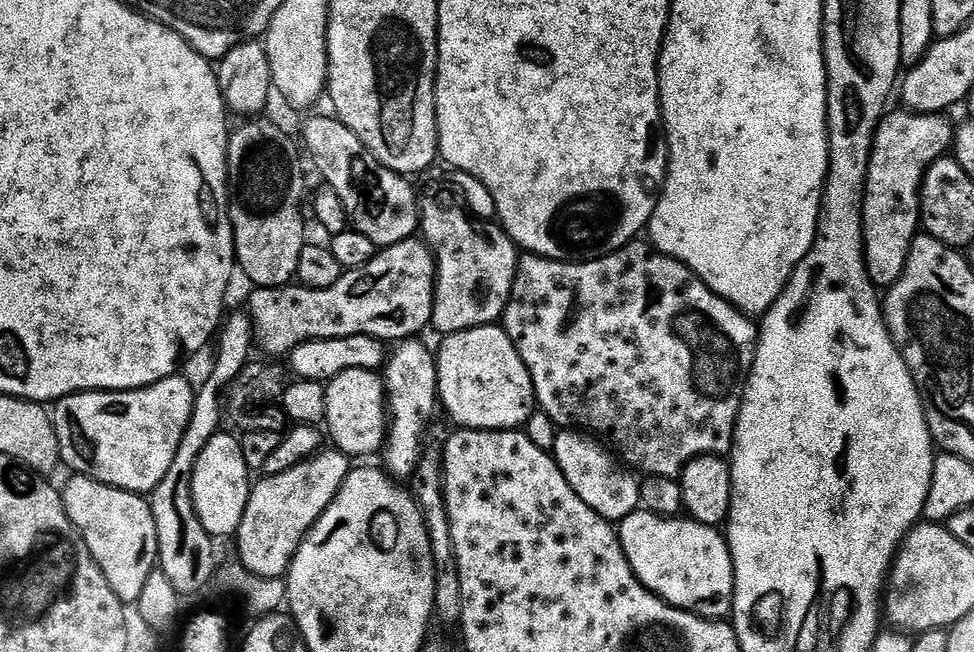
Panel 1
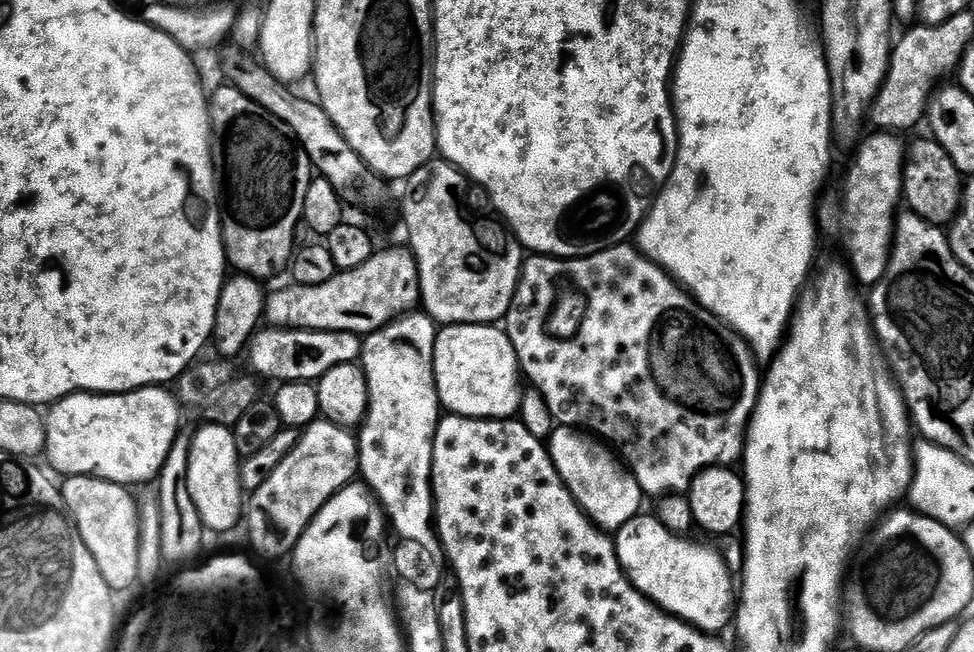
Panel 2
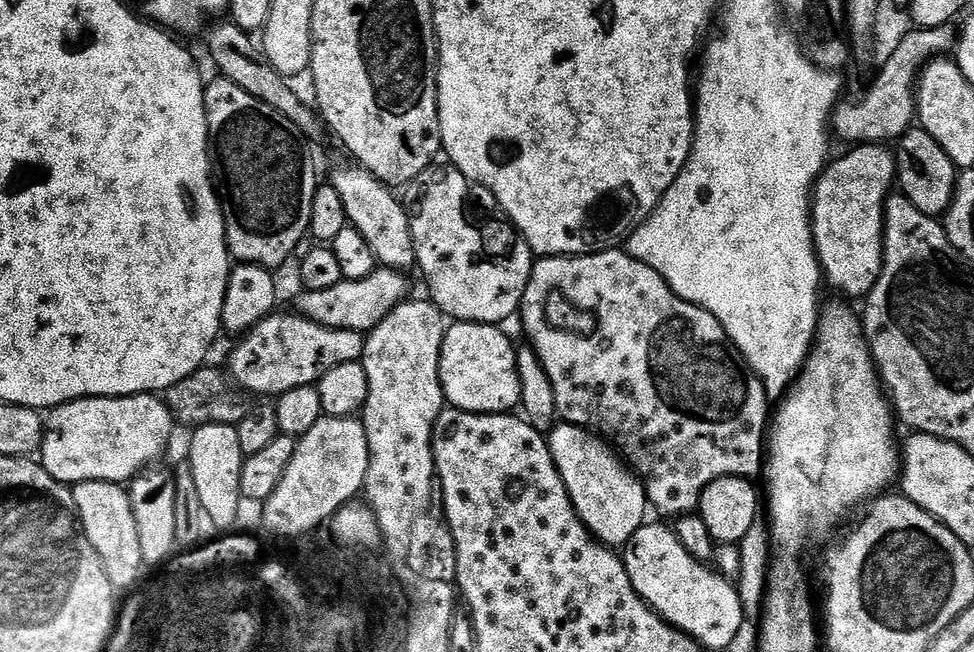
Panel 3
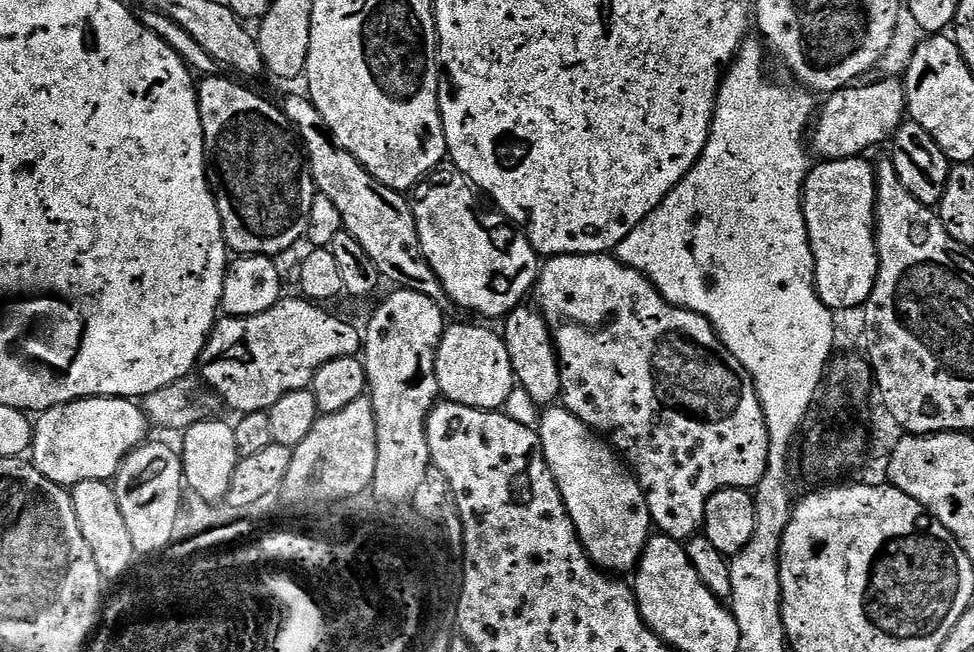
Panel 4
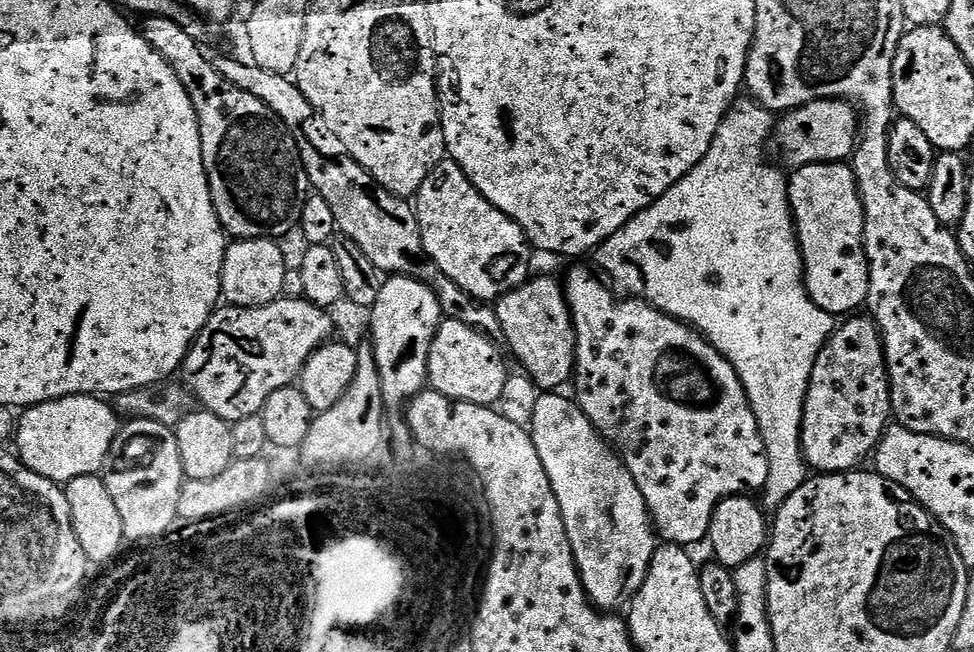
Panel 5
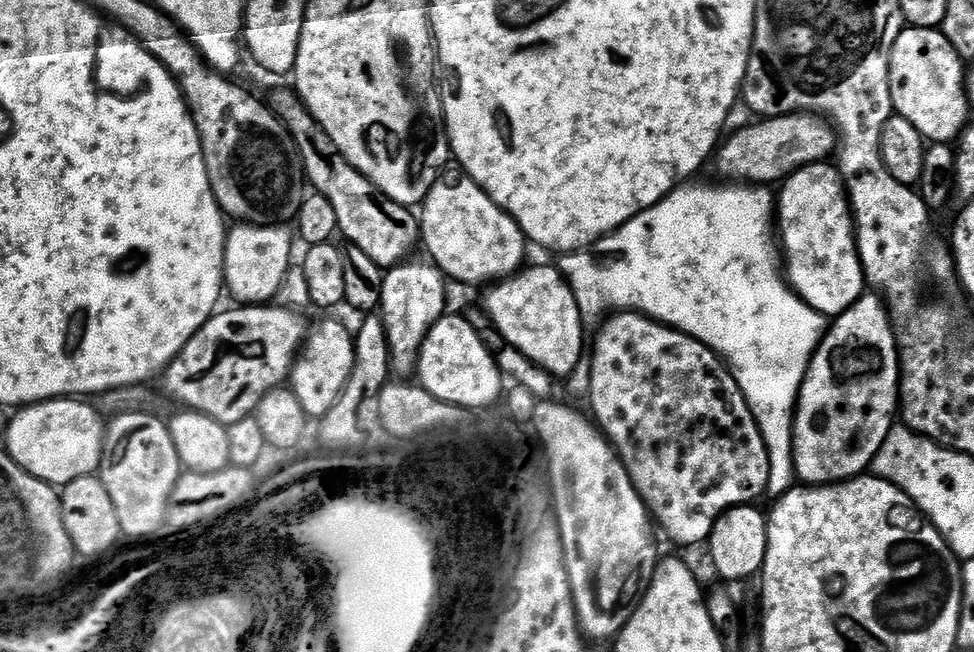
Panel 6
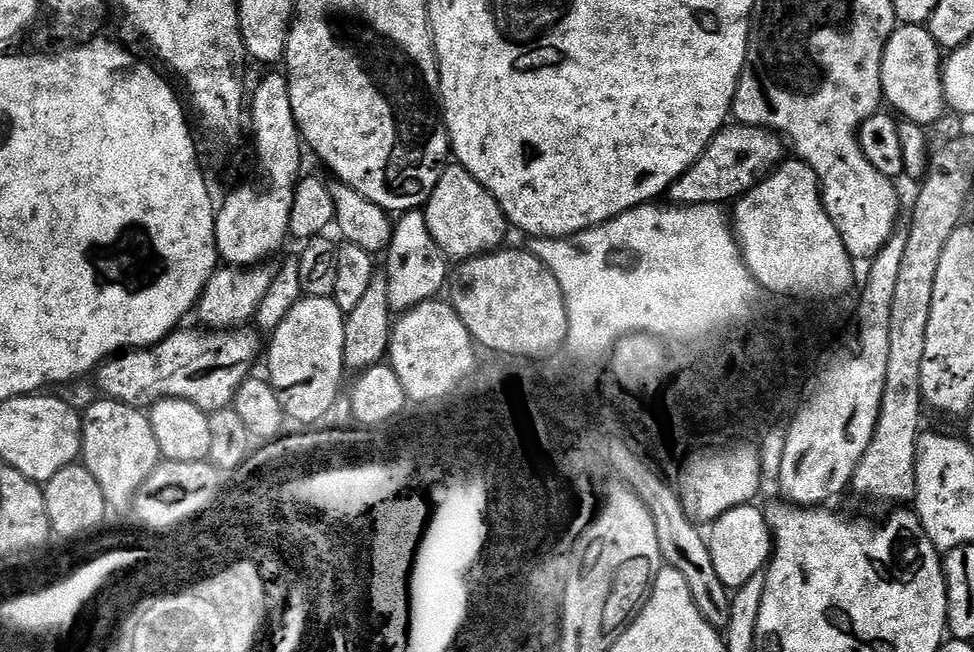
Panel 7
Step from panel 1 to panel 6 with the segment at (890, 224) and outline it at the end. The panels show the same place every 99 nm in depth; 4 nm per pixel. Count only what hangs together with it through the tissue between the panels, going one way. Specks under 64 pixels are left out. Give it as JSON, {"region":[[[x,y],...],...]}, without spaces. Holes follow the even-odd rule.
{"region":[[[808,164],[779,185],[780,197],[774,200],[774,220],[780,223],[780,244],[784,247],[784,264],[788,267],[787,283],[805,304],[821,316],[835,318],[842,315],[859,296],[865,295],[866,281],[860,256],[856,253],[854,221],[850,215],[846,188],[842,180],[840,184],[839,174],[828,164]]]}

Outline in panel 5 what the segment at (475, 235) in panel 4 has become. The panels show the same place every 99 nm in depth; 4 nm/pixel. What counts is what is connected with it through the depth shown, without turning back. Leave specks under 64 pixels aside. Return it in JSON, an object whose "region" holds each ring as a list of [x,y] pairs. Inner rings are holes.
{"region":[[[451,158],[441,160],[440,165],[428,175],[426,182],[422,182],[422,186],[417,190],[414,197],[414,207],[416,209],[416,221],[420,227],[420,237],[424,243],[426,254],[440,267],[442,274],[446,274],[446,278],[453,280],[466,294],[470,294],[474,298],[485,302],[495,302],[499,300],[501,296],[505,296],[508,292],[513,292],[515,288],[519,288],[521,284],[529,279],[530,273],[528,273],[528,271],[532,268],[532,255],[534,255],[534,252],[528,243],[528,237],[525,236],[524,232],[513,220],[506,214],[502,214],[502,210],[495,208],[495,206],[472,185],[470,178],[458,167],[455,160]]]}

